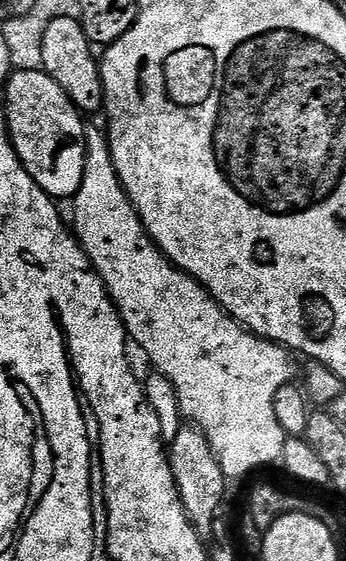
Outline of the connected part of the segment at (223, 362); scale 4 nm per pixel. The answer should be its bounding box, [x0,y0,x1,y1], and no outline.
[72,127,296,478]

